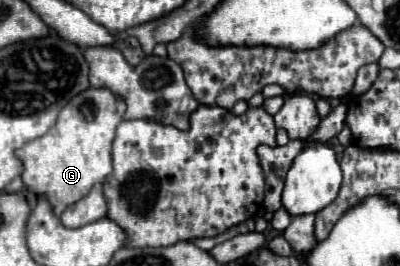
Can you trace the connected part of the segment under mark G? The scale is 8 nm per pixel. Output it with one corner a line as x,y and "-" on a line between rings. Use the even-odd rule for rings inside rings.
89,87
83,93
75,95
61,111
55,127
45,135
25,143
17,149
17,157
23,161
23,183
31,193
43,193
51,201
57,215
61,215
69,205
81,201
89,195
95,183
101,183
111,171
111,147
113,135
123,121
125,101
121,95
101,87

